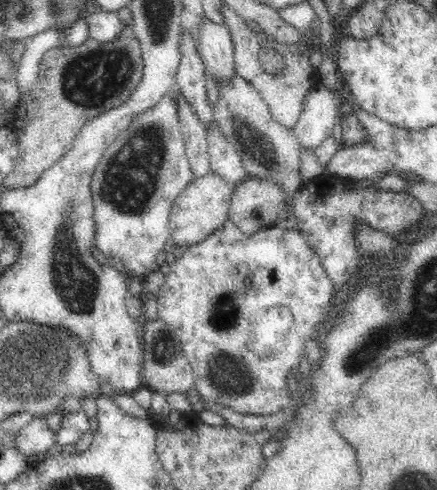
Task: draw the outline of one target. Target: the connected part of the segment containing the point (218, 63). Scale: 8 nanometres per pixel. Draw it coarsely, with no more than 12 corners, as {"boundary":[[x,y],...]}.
{"boundary":[[201,17],[206,73],[227,84],[236,73],[231,32]]}

